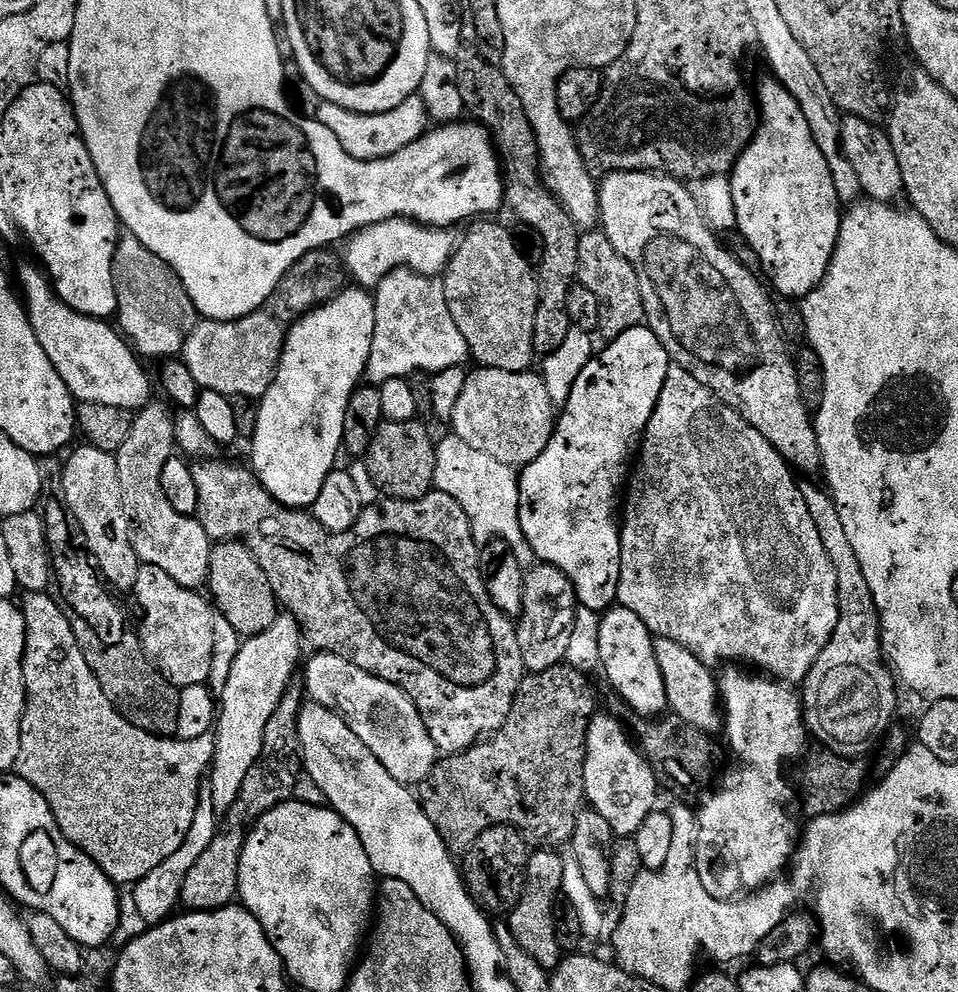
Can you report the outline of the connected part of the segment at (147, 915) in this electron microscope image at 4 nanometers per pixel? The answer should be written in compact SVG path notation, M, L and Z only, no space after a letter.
M202 790L199 794L198 810L195 811L190 831L186 834L186 839L182 842L182 846L167 859L166 864L158 866L157 869L152 870L146 878L136 884L137 907L139 907L139 911L142 916L144 916L144 920L150 926L160 924L175 913L175 910L180 904L182 883L185 882L186 875L190 872L190 868L198 862L199 855L206 850L207 846L210 846L213 838L216 837L219 831L219 825L218 813L214 806L212 793L207 790Z

